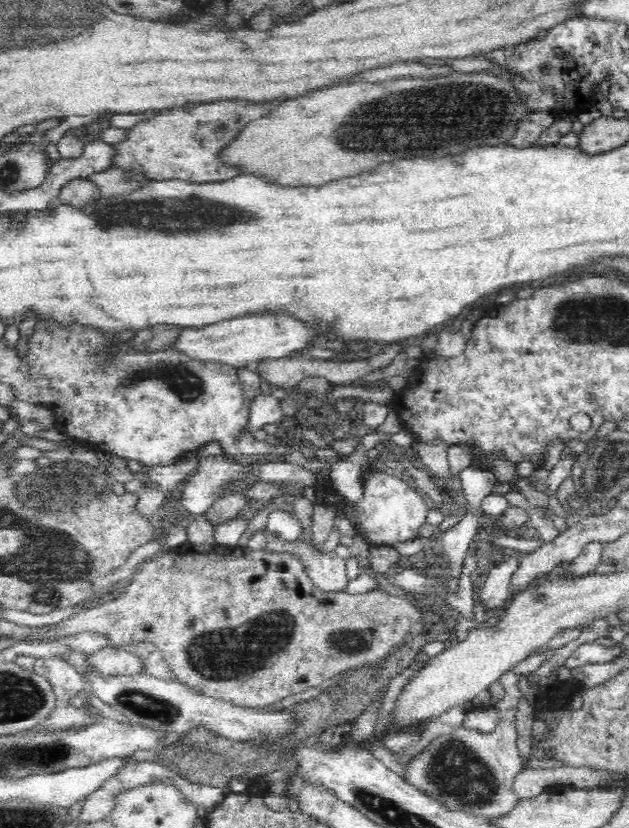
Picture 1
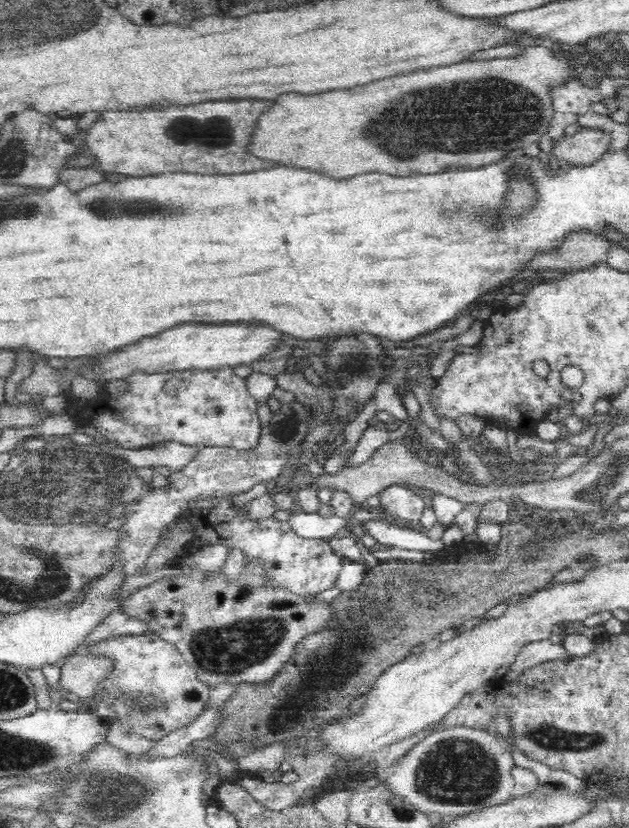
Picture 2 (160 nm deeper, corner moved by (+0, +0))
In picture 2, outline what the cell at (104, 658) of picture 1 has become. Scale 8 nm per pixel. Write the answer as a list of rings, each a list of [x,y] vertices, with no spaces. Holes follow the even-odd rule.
[[[74,654],[62,662],[59,688],[78,698],[91,698],[95,694],[97,684],[110,672],[113,660],[101,654]]]

